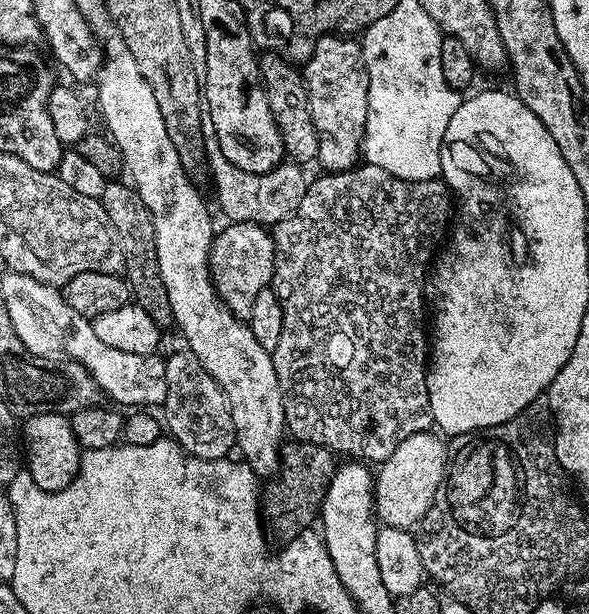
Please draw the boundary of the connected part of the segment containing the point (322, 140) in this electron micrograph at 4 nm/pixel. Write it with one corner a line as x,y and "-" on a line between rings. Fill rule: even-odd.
339,34
322,36
313,50
313,54
302,65
301,75
307,86
307,97
313,114
313,122
319,139
318,163
323,163
328,173
346,172
360,157
363,143
363,131
367,121
367,74
363,67
363,53
360,45

